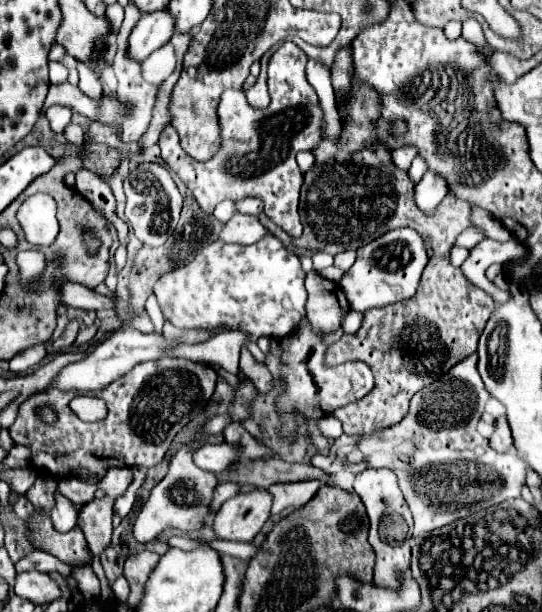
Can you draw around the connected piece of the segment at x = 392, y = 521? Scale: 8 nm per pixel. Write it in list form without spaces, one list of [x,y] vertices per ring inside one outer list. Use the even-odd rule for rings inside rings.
[[[369,468],[361,474],[357,474],[355,478],[355,486],[353,490],[361,496],[367,514],[369,514],[369,522],[371,522],[371,530],[369,530],[369,544],[375,550],[377,556],[377,564],[375,564],[375,584],[383,586],[383,588],[397,588],[399,580],[397,580],[397,570],[399,572],[409,572],[409,558],[411,558],[411,546],[409,546],[409,538],[411,538],[411,512],[405,506],[403,494],[399,492],[397,486],[397,478],[391,470],[387,468]]]

